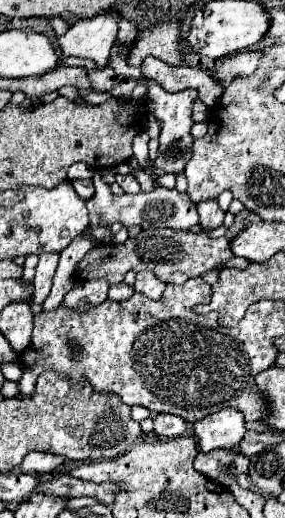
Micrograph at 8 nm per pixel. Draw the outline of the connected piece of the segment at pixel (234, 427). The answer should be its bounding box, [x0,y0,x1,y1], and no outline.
[191,407,245,451]

